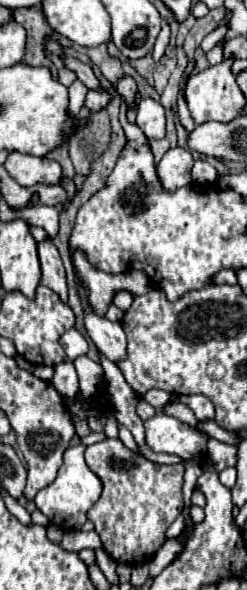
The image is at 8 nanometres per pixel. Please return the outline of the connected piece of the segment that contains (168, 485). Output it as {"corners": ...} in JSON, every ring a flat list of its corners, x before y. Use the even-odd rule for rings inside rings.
{"corners":[[110,437,88,445,84,457,88,467,100,477,104,485,100,499,88,509,88,519,94,523,104,551,118,563,140,565,150,561,162,547,166,529,174,523,184,507,184,463,152,463,144,455,130,451,120,439]]}

